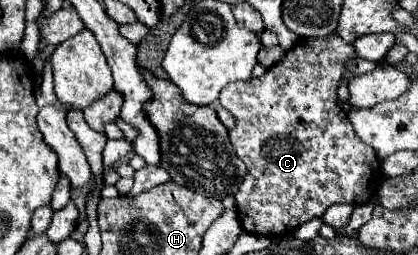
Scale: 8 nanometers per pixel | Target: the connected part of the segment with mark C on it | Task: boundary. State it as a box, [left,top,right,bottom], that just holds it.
[220,33,384,237]

